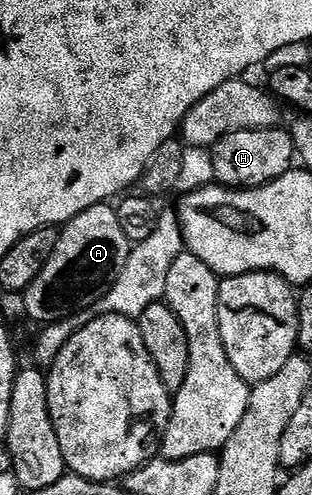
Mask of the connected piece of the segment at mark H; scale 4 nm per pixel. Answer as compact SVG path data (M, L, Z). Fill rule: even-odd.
M282 126L264 130L240 130L236 134L222 136L209 151L215 181L228 188L263 188L268 182L291 171L296 164L294 139Z

